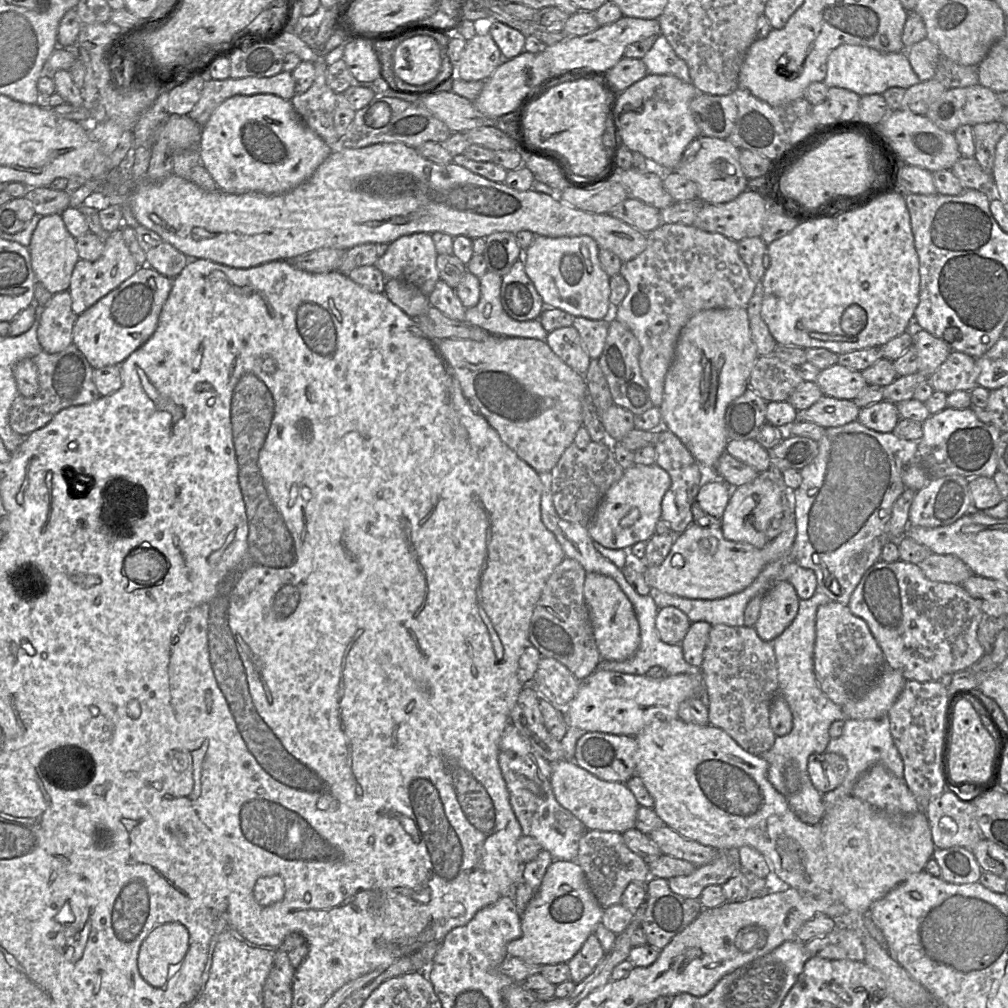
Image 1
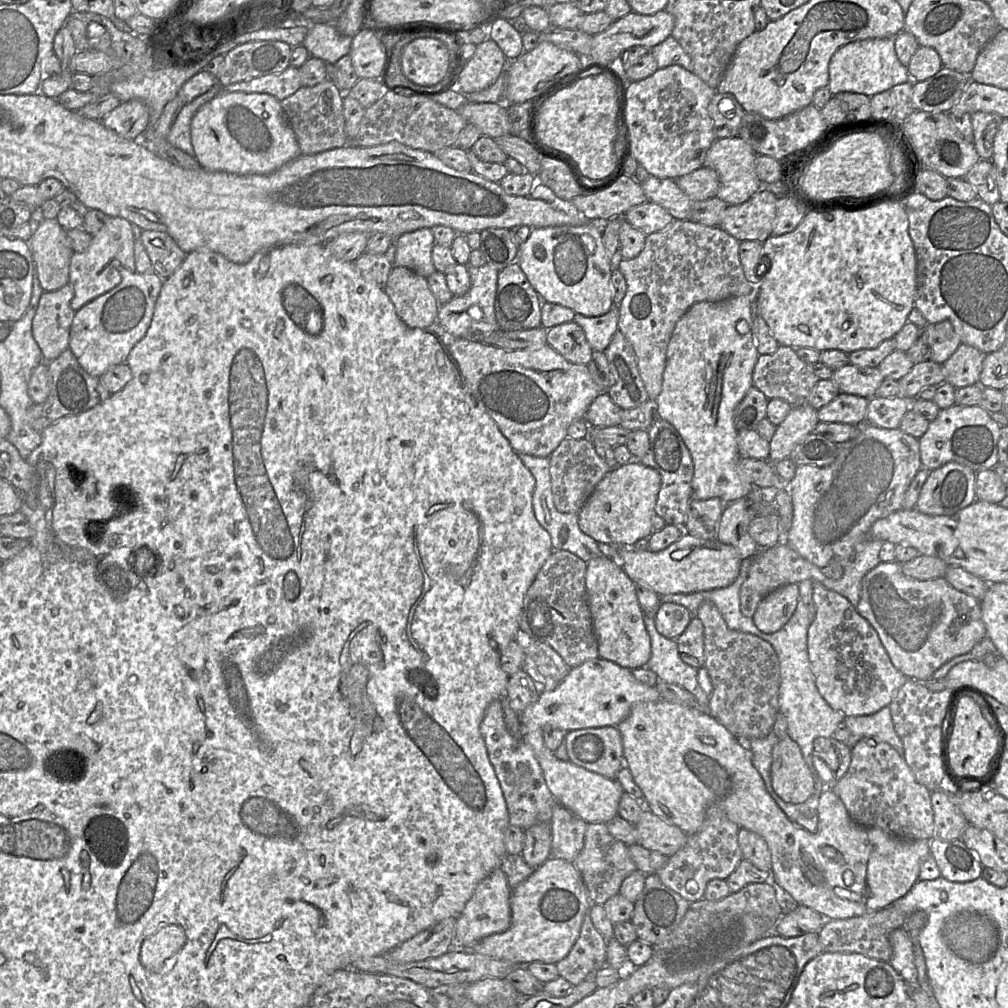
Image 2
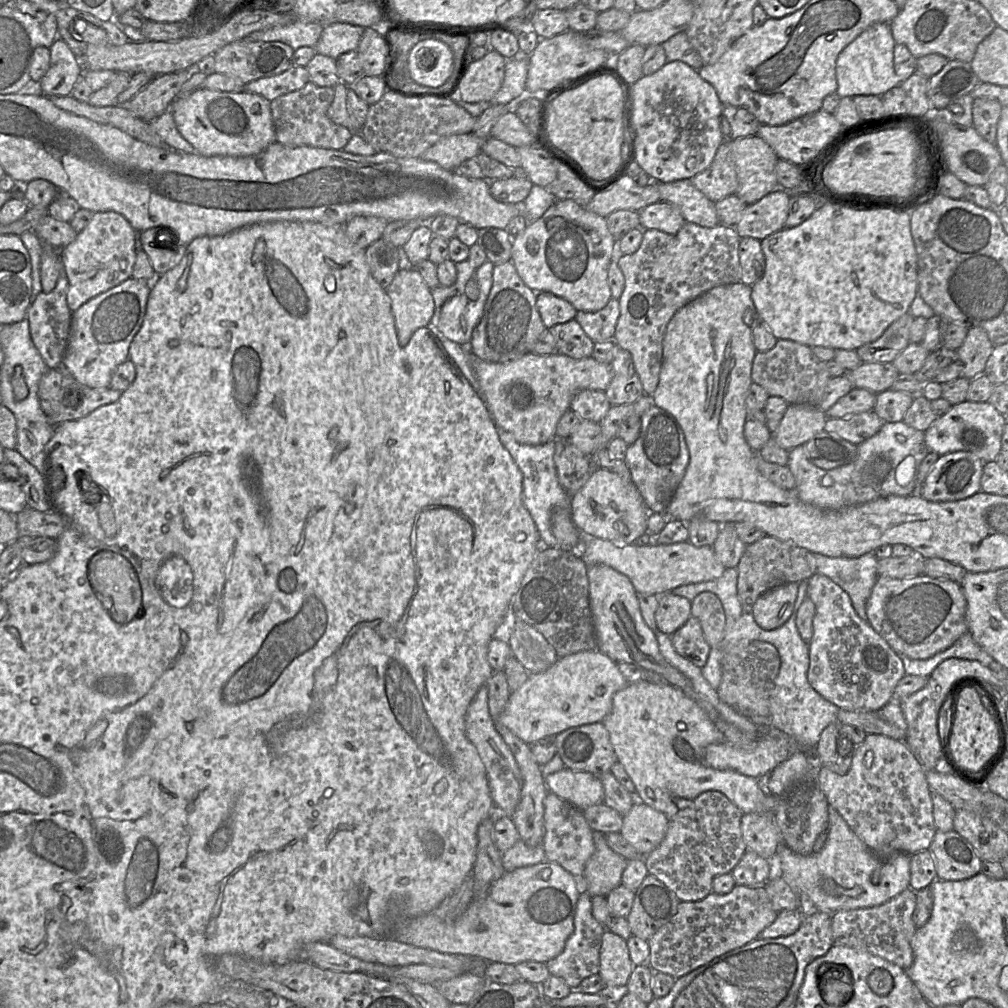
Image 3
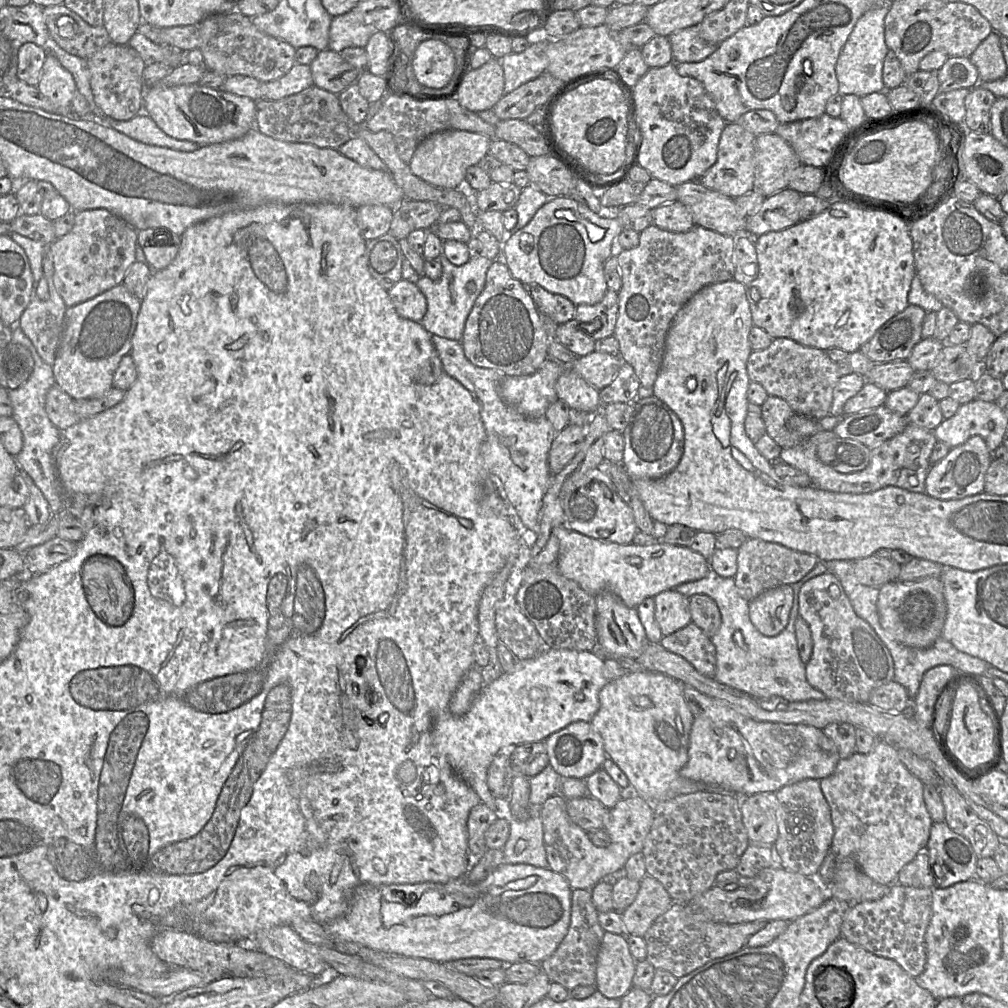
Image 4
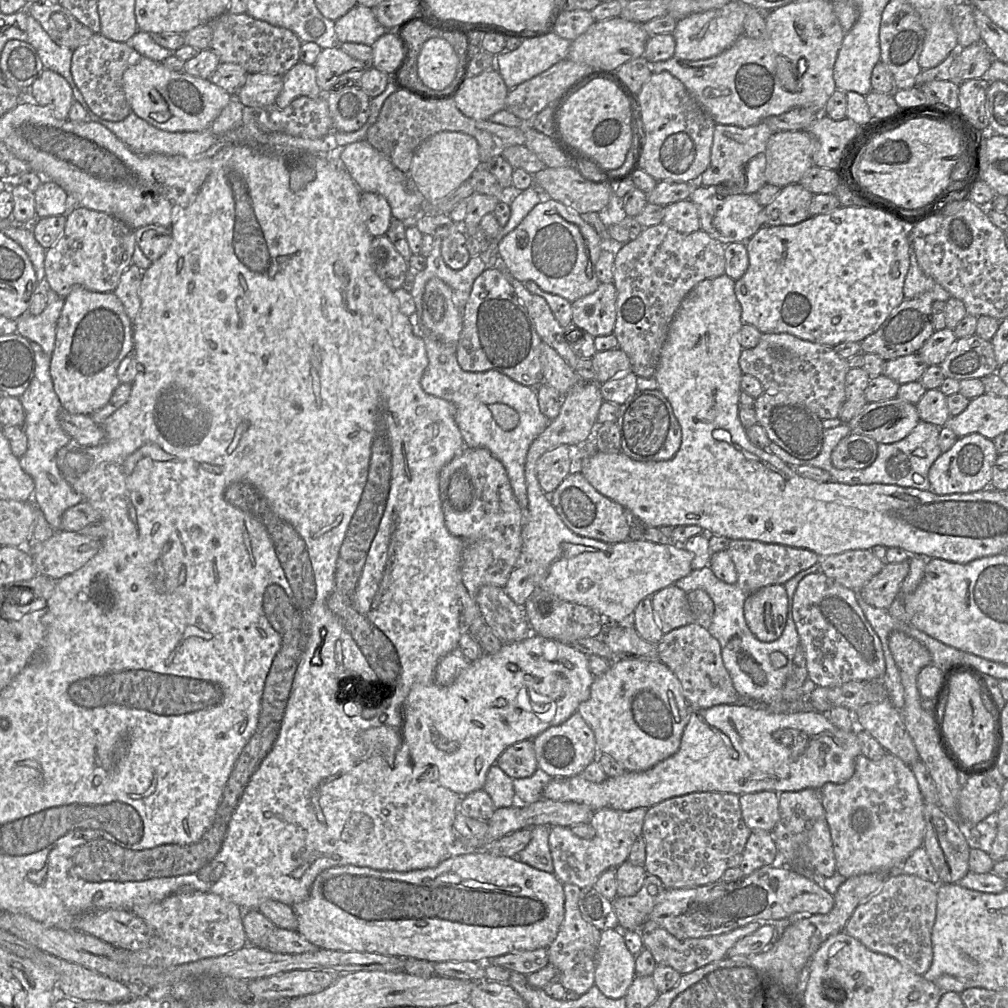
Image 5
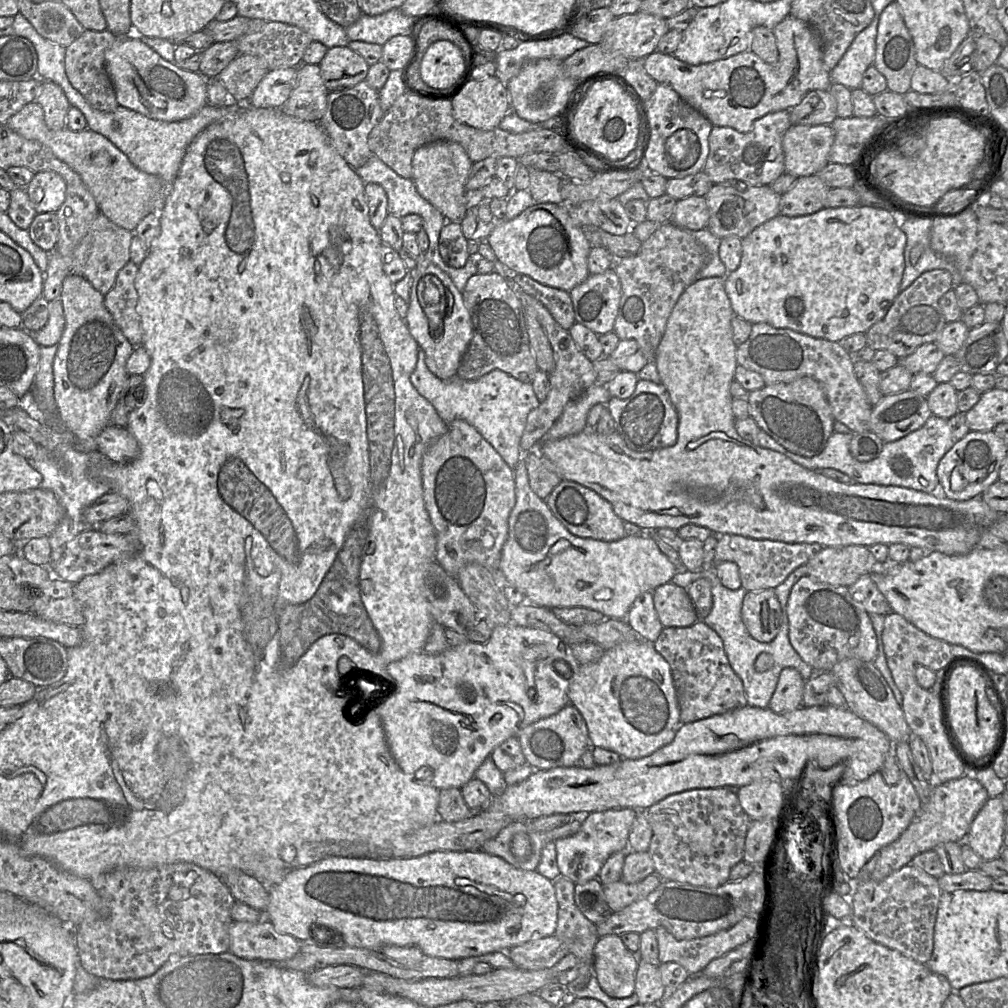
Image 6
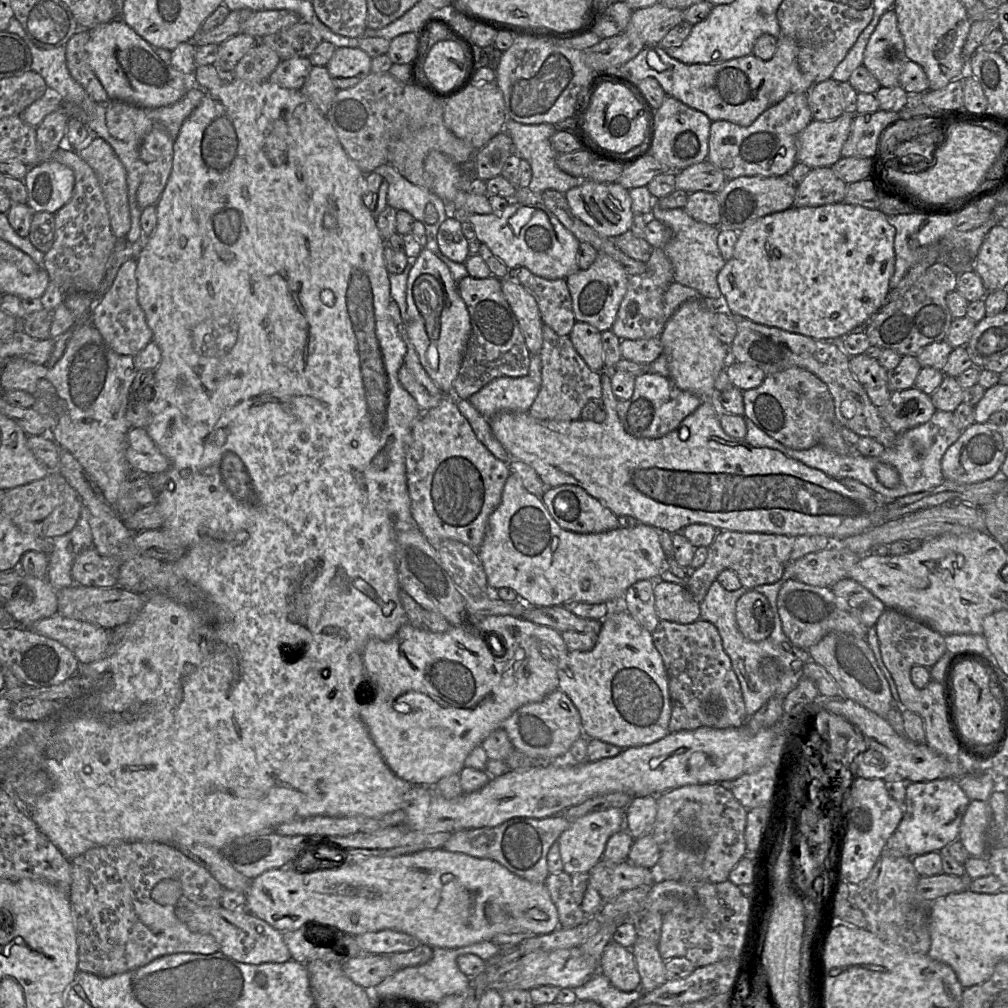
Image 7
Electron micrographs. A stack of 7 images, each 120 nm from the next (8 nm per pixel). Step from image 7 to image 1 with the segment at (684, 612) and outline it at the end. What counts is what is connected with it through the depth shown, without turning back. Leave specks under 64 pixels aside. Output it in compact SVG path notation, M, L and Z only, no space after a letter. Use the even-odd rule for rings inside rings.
M668 606L658 610L656 629L664 643L681 645L690 625L687 615L676 607Z

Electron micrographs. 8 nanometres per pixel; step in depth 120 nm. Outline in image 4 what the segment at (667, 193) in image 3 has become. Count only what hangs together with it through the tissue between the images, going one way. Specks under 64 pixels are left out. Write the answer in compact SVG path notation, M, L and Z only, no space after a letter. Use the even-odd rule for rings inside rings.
M687 181L676 187L677 200L692 214L694 224L723 235L746 233L746 217L742 216L734 199L709 189L700 181Z

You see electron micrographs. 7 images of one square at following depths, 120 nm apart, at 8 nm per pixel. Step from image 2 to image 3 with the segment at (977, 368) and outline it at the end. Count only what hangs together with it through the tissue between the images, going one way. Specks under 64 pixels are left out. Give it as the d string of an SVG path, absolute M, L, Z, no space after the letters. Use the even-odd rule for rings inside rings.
M970 328L964 343L957 349L958 357L963 365L961 377L972 380L983 374L993 349L994 345L983 328Z

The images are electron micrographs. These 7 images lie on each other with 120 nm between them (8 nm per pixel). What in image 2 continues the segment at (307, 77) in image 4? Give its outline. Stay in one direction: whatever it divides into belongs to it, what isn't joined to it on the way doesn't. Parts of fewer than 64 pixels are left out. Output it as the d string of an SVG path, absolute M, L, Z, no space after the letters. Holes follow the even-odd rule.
M289 66L279 74L270 74L222 87L220 93L269 94L278 101L282 101L293 95L301 87L299 68Z

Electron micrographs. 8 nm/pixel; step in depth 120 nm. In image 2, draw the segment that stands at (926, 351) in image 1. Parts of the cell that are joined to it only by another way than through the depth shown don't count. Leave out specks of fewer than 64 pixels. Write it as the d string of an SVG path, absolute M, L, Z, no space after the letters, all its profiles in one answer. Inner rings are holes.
M949 320L925 327L931 346L930 360L943 364L959 347L961 340Z

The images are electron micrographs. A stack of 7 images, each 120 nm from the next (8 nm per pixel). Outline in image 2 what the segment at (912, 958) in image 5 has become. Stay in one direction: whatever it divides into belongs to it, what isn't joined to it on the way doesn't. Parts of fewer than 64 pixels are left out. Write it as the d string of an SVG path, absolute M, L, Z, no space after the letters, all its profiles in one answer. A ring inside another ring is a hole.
M889 905L862 916L832 919L819 931L819 940L823 952L859 953L869 958L889 962L892 956L890 933L901 928L905 920L906 916L899 909Z

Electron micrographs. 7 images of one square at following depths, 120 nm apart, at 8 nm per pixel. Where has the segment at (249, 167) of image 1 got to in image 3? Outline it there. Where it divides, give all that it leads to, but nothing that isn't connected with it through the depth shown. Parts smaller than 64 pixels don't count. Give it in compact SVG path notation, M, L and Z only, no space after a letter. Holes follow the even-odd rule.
M199 88L187 97L175 99L169 106L169 110L172 112L181 136L194 147L198 154L203 156L254 156L276 141L270 101L256 94L220 92Z

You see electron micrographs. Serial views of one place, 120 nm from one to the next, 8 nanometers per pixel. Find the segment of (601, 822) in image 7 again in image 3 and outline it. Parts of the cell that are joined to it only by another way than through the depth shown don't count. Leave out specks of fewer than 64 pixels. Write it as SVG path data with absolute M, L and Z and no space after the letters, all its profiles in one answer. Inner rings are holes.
M548 792L544 799L544 828L542 844L546 861L558 863L574 877L581 879L585 865L595 850L593 830L583 812L554 793ZM645 803L633 804L623 816L620 834L645 858L663 841L669 819Z

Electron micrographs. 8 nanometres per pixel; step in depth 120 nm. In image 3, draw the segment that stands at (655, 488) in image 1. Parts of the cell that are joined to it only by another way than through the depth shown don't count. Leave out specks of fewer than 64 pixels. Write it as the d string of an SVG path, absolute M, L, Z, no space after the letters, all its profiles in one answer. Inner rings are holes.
M596 467L585 485L571 499L571 518L583 537L596 537L615 543L632 544L647 532L649 510L629 479Z

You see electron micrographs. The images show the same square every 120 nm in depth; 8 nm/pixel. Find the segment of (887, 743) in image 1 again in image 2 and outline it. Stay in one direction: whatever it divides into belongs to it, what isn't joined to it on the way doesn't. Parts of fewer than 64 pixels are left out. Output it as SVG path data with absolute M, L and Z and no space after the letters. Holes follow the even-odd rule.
M889 706L870 715L847 716L844 722L851 732L847 743L851 748L861 739L872 737L876 741L888 743L904 757L903 742L894 729Z

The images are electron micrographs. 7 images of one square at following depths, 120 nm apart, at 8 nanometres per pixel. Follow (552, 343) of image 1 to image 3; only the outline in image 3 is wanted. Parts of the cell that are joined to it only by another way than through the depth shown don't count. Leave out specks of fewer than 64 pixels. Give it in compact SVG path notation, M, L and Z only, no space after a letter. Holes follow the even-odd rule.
M574 318L549 328L554 336L559 354L574 359L587 358L592 355L594 342L587 336Z

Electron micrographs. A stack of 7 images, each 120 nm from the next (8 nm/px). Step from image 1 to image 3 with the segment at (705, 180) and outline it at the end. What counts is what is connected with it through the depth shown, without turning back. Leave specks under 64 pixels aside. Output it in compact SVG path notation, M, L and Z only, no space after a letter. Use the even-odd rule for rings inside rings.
M759 136L731 140L731 153L738 176L736 195L747 205L772 192L778 181L775 166L778 156Z

